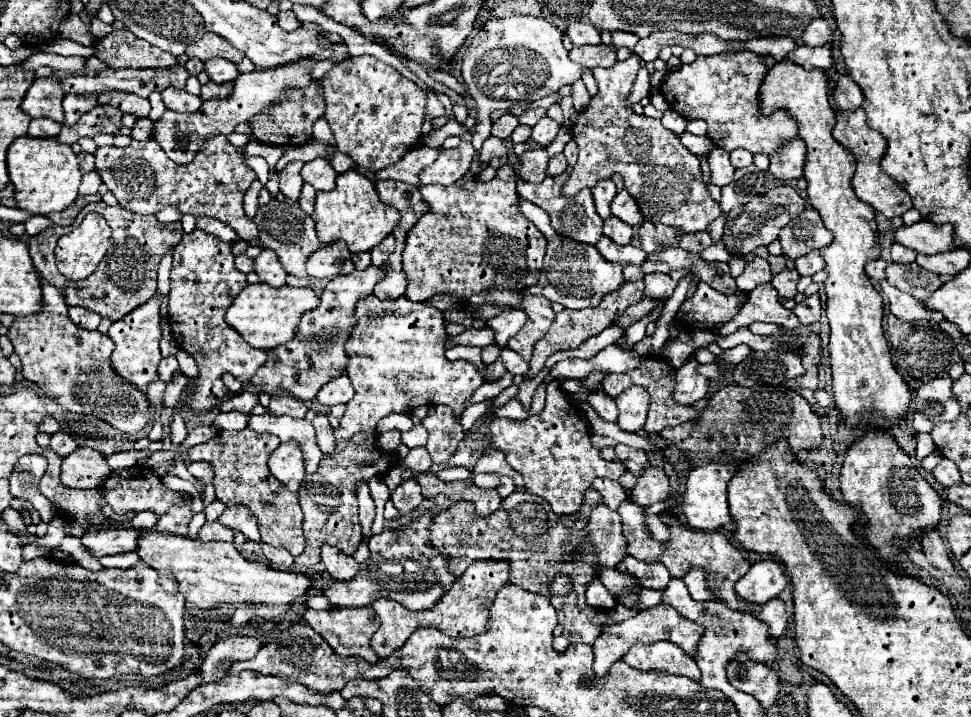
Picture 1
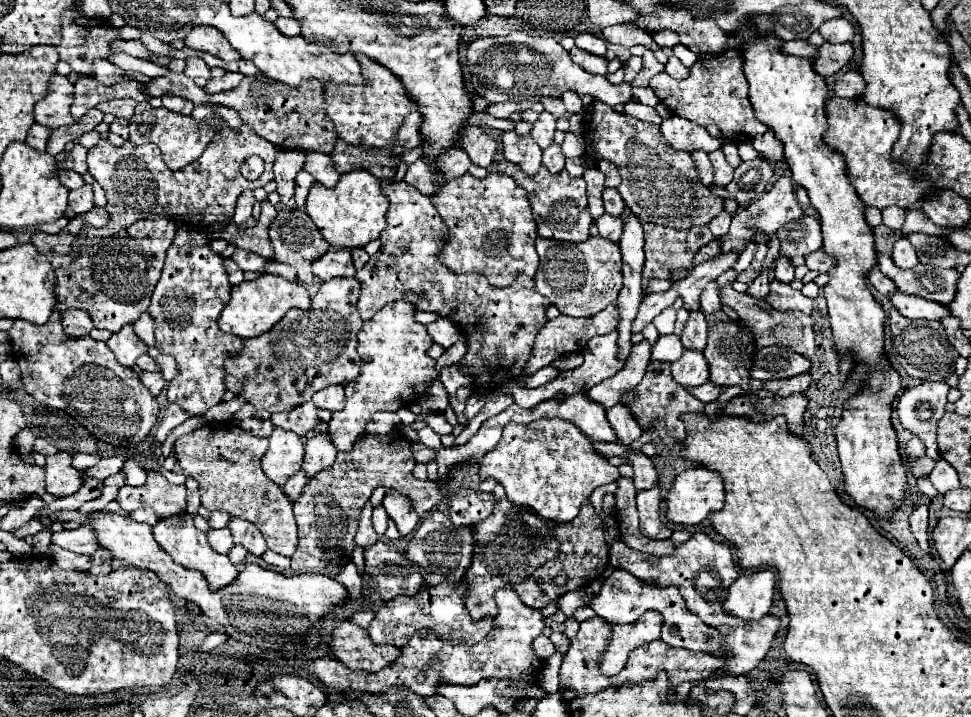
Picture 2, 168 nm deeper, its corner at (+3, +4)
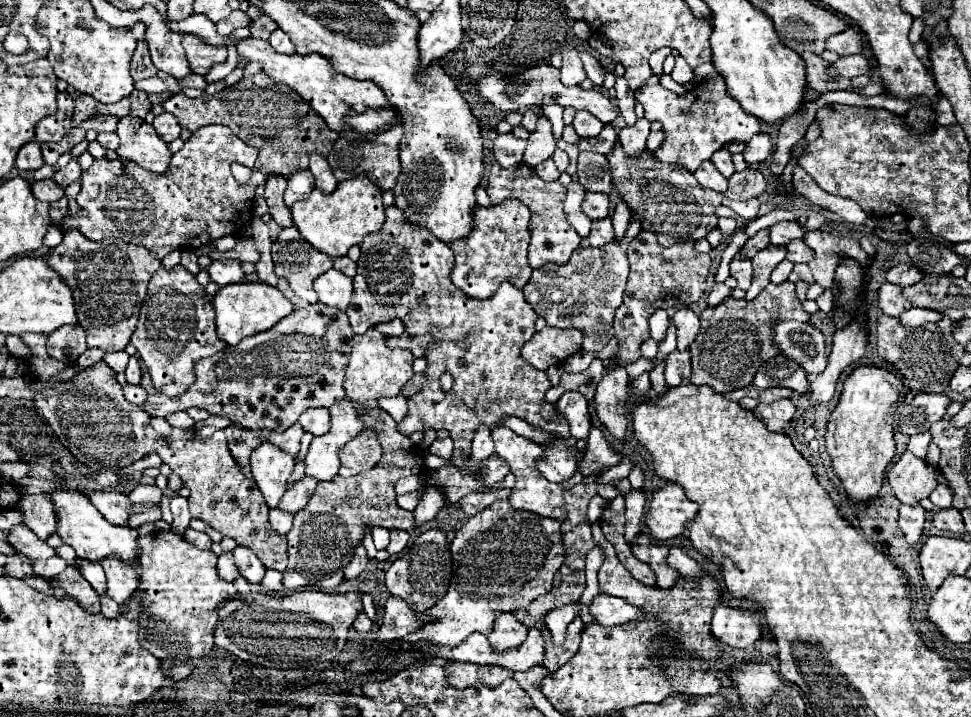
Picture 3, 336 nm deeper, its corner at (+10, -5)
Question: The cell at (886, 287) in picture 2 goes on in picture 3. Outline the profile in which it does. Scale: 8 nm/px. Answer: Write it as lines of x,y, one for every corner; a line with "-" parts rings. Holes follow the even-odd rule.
883,283
877,291
877,303
885,315
899,317
903,311
911,307
911,303
901,295
901,289
891,283

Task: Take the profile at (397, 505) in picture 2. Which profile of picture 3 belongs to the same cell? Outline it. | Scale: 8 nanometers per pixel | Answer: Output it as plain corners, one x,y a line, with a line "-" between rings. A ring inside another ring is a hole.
393,529
393,531
391,531
391,543
389,543
387,551
389,551
391,555
399,555
399,553
405,549
407,541
409,541
409,533
407,533
407,531

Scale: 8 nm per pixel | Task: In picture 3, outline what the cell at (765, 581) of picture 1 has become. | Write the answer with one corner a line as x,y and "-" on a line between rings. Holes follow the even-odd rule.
721,603
715,609
711,631
721,643
733,649
745,649
761,637
761,611

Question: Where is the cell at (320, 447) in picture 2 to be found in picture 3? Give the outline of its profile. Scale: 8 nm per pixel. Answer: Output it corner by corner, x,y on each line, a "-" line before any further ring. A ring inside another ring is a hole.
305,475
303,479
295,481
287,489
287,493
283,495
279,507
285,509
285,511
291,511
291,513
297,513
297,509
303,509
307,505
307,501
311,499
315,487
317,487
317,479
311,479
309,475

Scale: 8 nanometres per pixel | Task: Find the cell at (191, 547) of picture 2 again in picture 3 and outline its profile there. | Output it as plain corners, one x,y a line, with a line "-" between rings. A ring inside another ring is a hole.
155,531
139,537
139,547
139,589
147,593
139,619
141,645
163,661
175,659
177,663
185,663
203,657
213,647
215,607
225,599
237,597
235,585
217,575
217,555
211,549
199,549
173,531

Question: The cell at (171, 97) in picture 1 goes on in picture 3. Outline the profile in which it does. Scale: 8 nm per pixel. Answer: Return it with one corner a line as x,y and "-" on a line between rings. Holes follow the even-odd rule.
161,113
161,115
157,115
155,121
153,121
153,127
155,127
155,131
161,135
161,139
165,139
167,143
171,143
173,139
177,139
179,133
181,133
181,127
179,127
177,119
175,119
171,113

